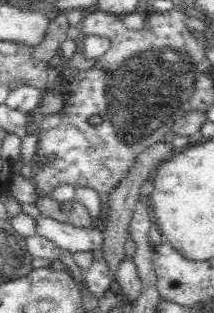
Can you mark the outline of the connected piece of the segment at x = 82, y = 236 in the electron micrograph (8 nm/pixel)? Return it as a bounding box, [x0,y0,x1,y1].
[35,215,104,254]

